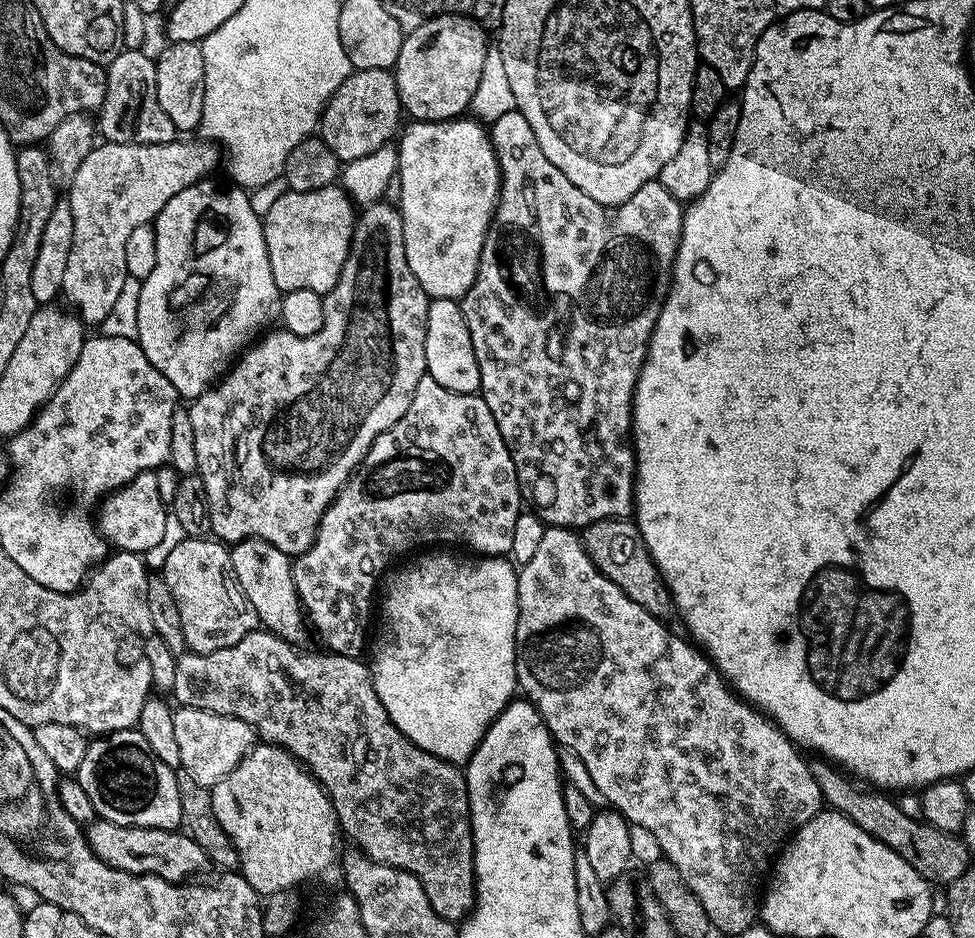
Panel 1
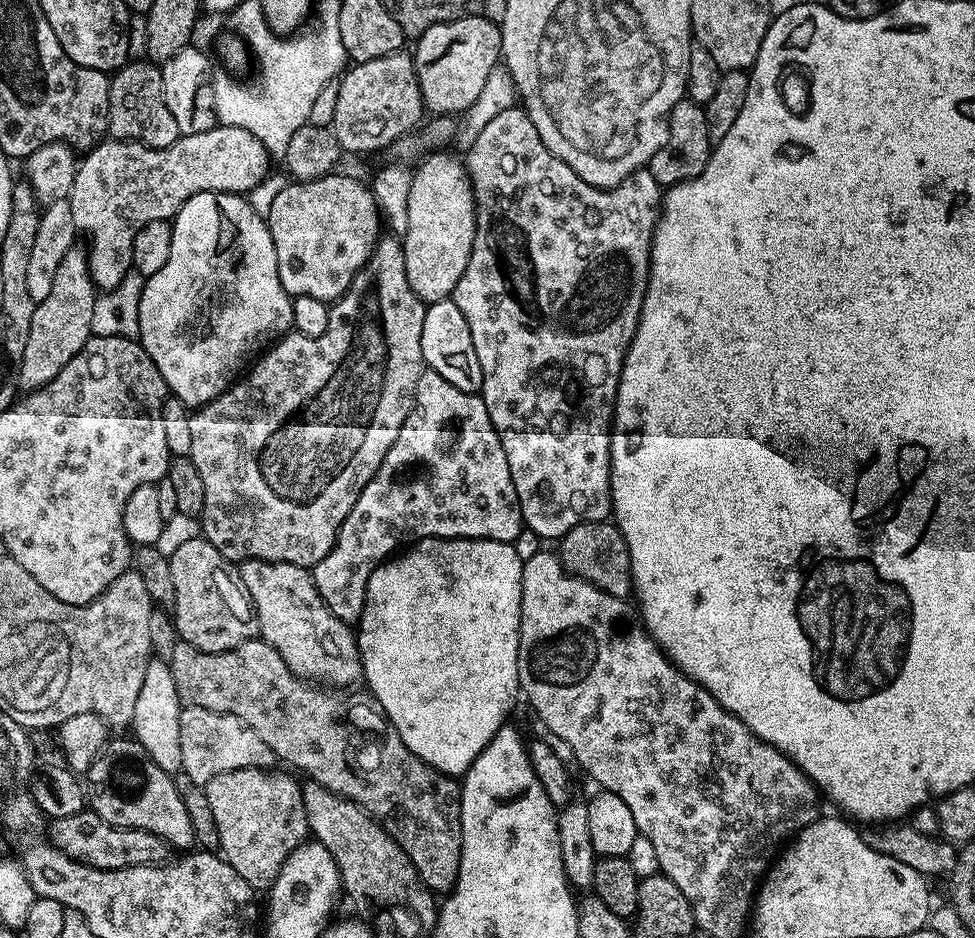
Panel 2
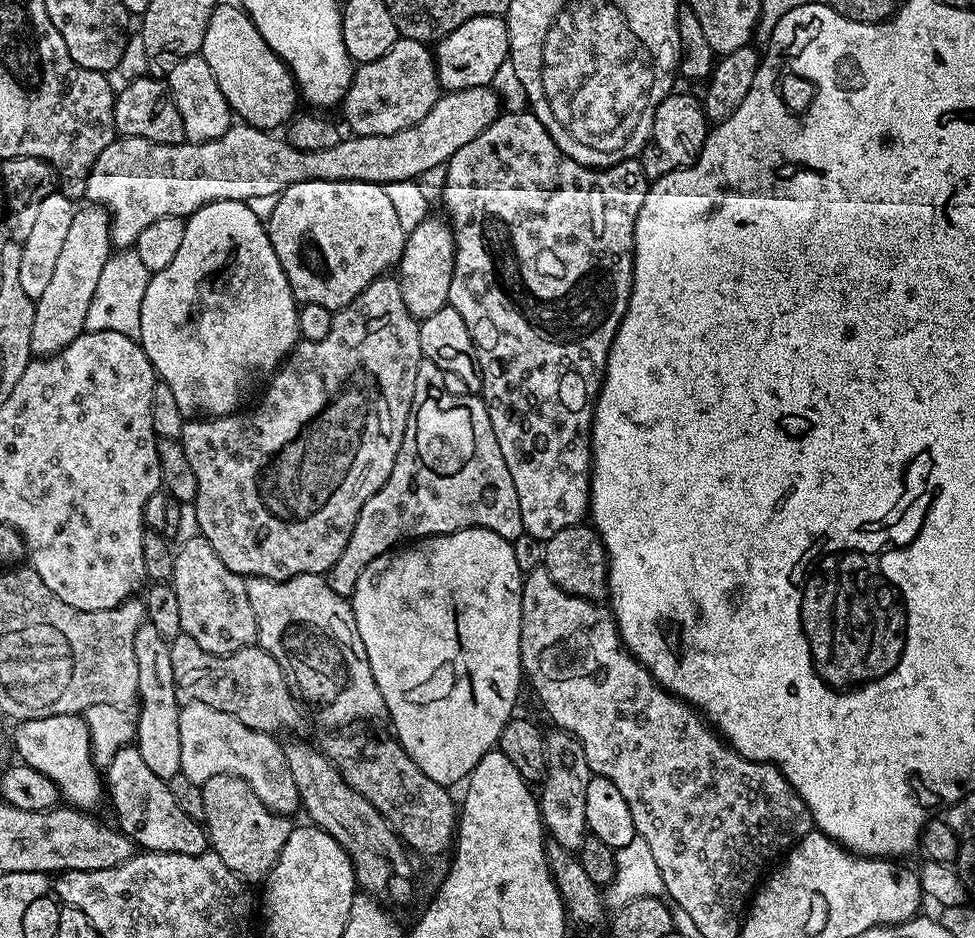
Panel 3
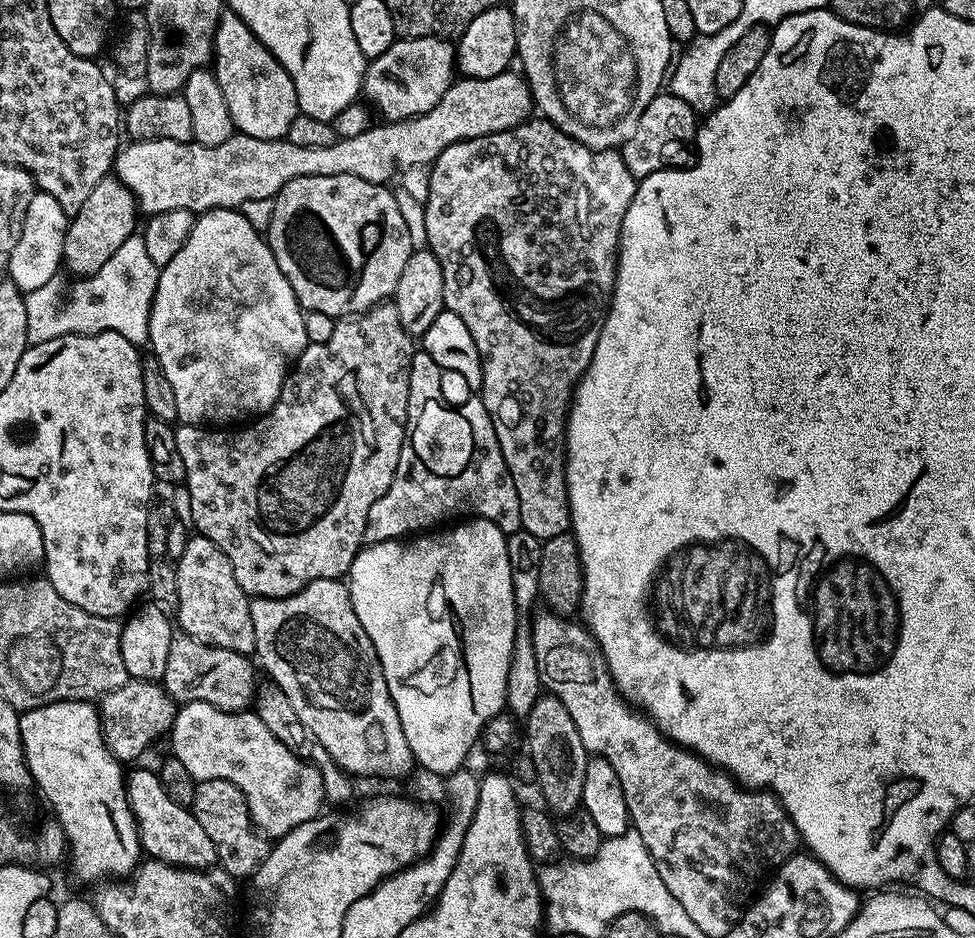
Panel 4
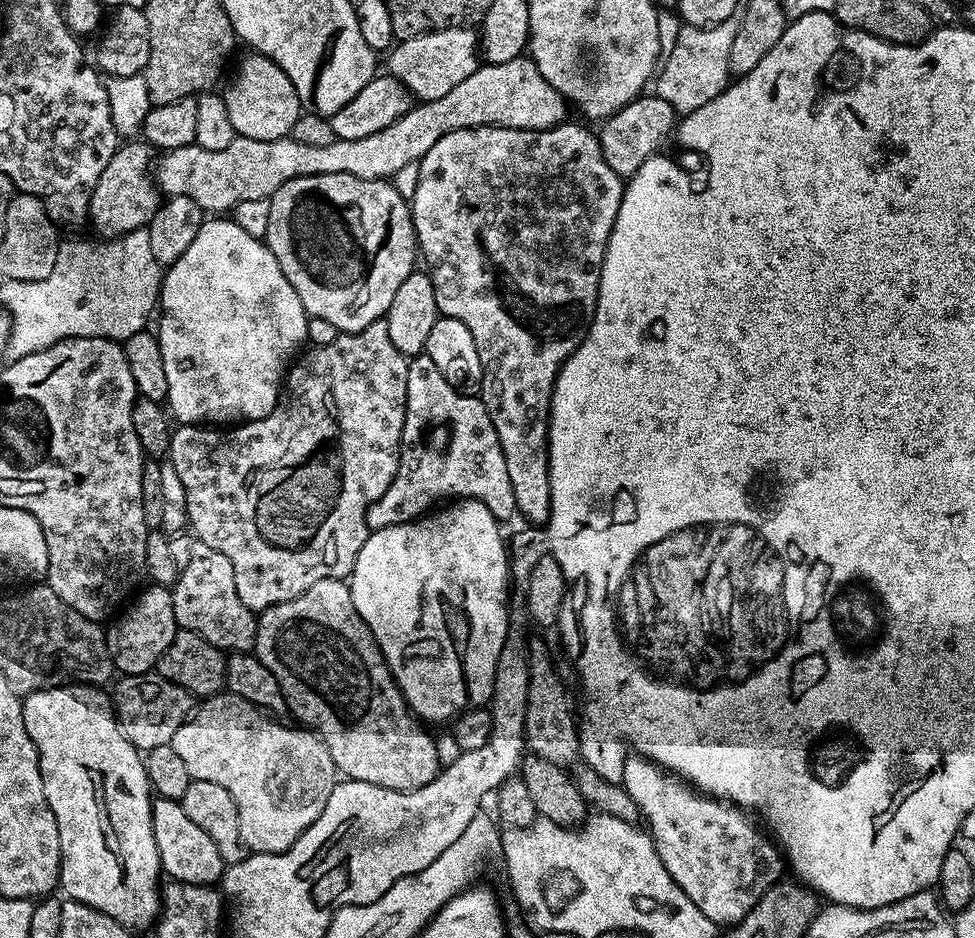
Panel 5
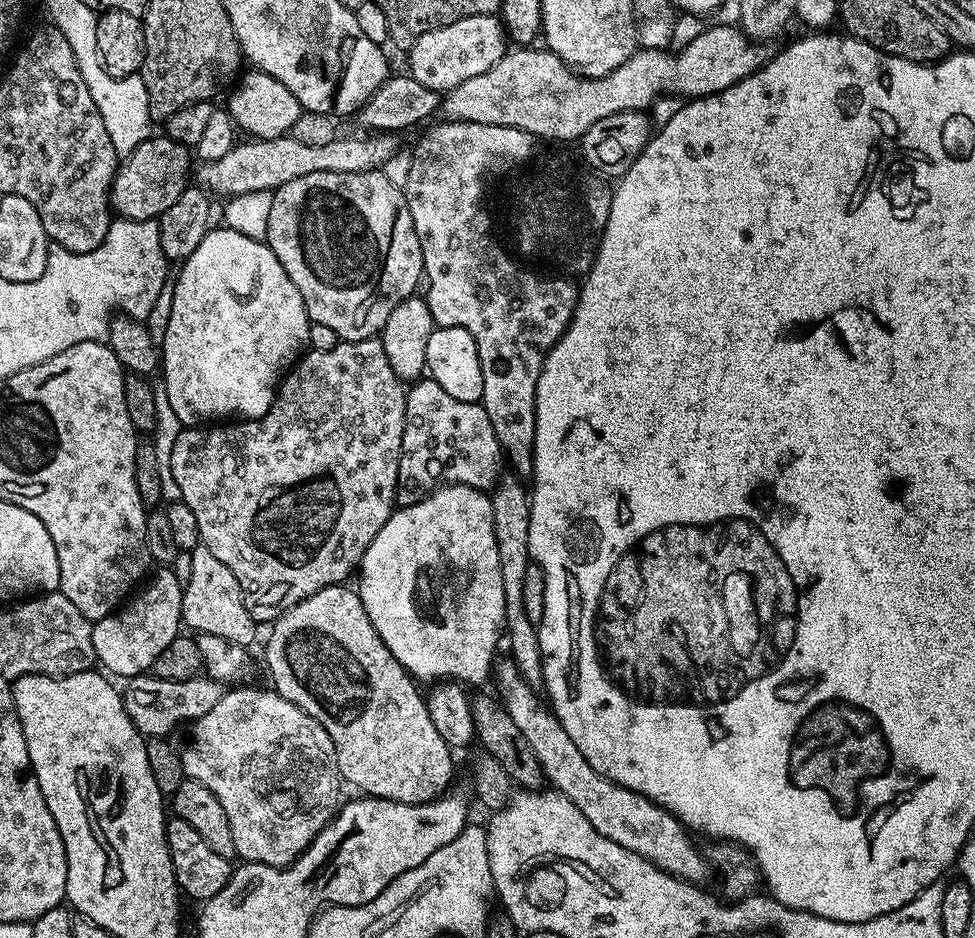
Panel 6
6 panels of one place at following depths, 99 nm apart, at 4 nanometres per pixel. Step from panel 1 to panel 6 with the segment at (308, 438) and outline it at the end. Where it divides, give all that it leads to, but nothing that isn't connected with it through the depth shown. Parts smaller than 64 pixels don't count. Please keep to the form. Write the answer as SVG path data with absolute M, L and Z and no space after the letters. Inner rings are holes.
M380 339L346 340L337 342L334 350L305 351L300 359L295 361L291 371L280 381L274 402L265 416L260 416L257 420L241 419L239 422L224 422L219 426L182 428L174 442L173 453L170 454L170 470L173 471L174 479L178 482L181 501L194 512L199 543L208 548L210 554L214 554L214 558L220 559L228 567L230 574L234 574L234 578L238 578L238 586L246 602L246 610L252 615L253 620L271 622L310 594L331 584L344 584L347 576L357 571L360 559L364 557L364 551L370 546L370 542L374 542L378 530L386 526L398 500L396 479L404 433L405 395L405 385L398 378L398 374L394 374Z

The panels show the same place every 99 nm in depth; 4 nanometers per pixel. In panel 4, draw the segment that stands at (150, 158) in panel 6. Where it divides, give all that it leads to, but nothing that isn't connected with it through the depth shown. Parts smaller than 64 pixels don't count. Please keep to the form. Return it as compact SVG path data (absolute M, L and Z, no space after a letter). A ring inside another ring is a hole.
M115 175L102 177L86 198L82 210L71 213L64 243L63 267L69 268L76 278L95 274L102 266L106 266L106 262L110 262L110 254L114 254L118 246L122 246L122 242L126 242L126 238L137 231L136 216L138 209L132 191Z

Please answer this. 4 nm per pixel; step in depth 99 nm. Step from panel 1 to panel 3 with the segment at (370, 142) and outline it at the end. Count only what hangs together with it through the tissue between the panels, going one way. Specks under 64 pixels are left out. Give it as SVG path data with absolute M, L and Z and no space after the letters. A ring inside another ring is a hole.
M397 38L382 58L374 58L374 62L366 62L353 71L352 85L342 101L347 131L353 136L398 134L398 130L422 122L441 95L433 49L423 40Z

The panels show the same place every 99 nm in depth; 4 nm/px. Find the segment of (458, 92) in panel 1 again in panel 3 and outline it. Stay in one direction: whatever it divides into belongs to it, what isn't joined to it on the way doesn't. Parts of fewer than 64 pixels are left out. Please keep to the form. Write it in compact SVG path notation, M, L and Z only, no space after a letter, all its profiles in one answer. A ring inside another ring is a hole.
M479 16L462 22L458 30L450 30L434 48L436 77L444 92L457 92L471 88L487 88L500 72L500 67L509 63L508 21L503 16Z

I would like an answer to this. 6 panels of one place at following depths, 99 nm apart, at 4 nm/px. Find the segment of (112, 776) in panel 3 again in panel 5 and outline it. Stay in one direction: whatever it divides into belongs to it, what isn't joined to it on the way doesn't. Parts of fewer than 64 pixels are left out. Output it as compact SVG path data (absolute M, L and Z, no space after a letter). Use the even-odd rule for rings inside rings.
M156 798L152 801L152 826L154 842L158 846L158 858L165 877L181 880L184 884L216 886L223 881L226 856L218 850L214 838L197 826L182 810L180 801Z

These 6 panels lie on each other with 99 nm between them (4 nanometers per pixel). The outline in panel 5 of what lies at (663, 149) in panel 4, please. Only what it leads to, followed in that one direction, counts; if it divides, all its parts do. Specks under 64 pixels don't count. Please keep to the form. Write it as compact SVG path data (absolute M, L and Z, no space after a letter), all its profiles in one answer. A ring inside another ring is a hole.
M641 94L622 110L616 112L599 125L598 135L602 146L602 158L610 165L610 170L621 178L633 176L652 156L661 151L660 148L668 139L673 139L678 128L678 114L670 102L655 94Z

